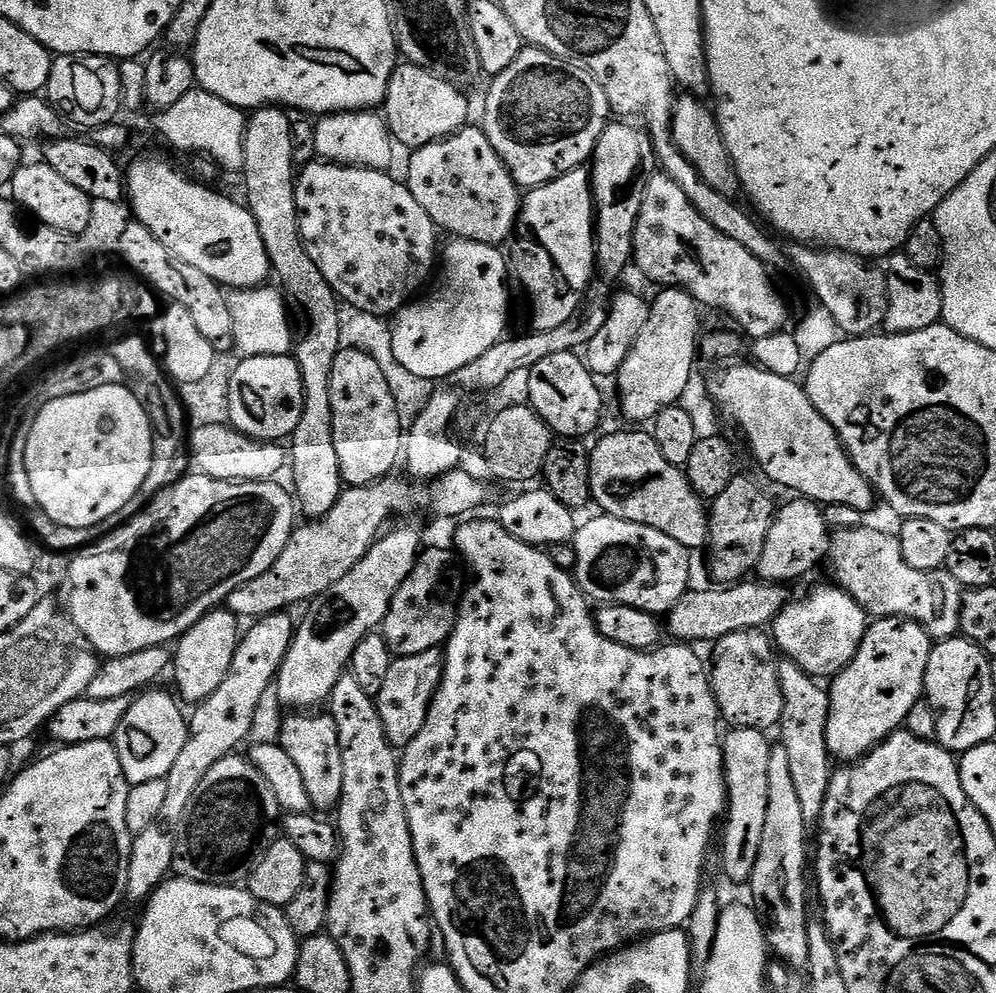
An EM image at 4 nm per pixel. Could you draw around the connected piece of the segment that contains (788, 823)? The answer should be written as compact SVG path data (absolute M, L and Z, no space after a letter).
M779 742L773 743L770 750L769 777L762 843L746 888L752 891L750 904L764 925L764 939L768 941L771 955L793 970L804 970L810 958L810 942L806 938L810 884L804 881L804 871L810 868L810 830L802 818L802 805L790 775L788 755Z

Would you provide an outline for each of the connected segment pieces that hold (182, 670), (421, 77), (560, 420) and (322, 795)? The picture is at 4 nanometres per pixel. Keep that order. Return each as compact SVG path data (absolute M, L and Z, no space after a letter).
M213 610L207 612L190 631L175 641L170 672L171 675L176 675L175 691L185 705L201 704L206 698L210 698L210 694L214 694L214 690L218 690L218 686L222 686L222 678L226 678L230 662L234 662L234 654L240 644L242 628L236 624L239 624L238 617L234 613L227 610Z
M404 62L397 67L390 78L388 93L382 105L382 115L388 121L388 130L392 133L393 141L397 145L405 144L408 150L415 150L432 144L436 140L444 140L447 136L453 136L469 123L468 100L464 96L467 95L450 82L446 82L418 66Z
M569 350L562 354L550 354L550 358L542 358L538 366L528 369L526 379L528 379L527 403L535 412L548 423L553 433L560 438L588 438L592 431L600 424L600 415L604 412L604 396L600 393L597 377L593 376L588 365L584 363L579 355L575 356L575 351Z
M288 714L280 724L279 744L286 754L298 766L298 774L302 774L302 786L306 786L306 794L310 798L312 808L317 813L331 813L339 805L342 798L342 746L338 742L338 730L331 714Z

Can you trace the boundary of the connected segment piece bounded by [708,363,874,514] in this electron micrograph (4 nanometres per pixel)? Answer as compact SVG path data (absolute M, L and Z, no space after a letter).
M740 364L737 368L728 368L725 372L718 373L709 382L708 388L712 391L717 406L744 431L748 448L752 451L753 458L760 463L761 470L774 483L789 488L797 497L815 501L821 506L841 504L854 506L854 510L865 514L871 513L872 500L874 501L872 487L853 466L834 426L830 426L830 422L826 422L826 418L818 414L814 402L810 402L807 387L803 383L795 384L797 381L793 377L780 377L764 368L749 364Z

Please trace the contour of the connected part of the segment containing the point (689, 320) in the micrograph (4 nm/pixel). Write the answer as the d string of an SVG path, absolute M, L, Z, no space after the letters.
M675 286L660 290L652 309L647 309L644 325L632 352L614 377L614 383L620 387L620 408L626 419L636 423L633 425L643 425L640 424L643 420L651 422L662 410L683 401L702 340L700 312L702 308L698 301Z

